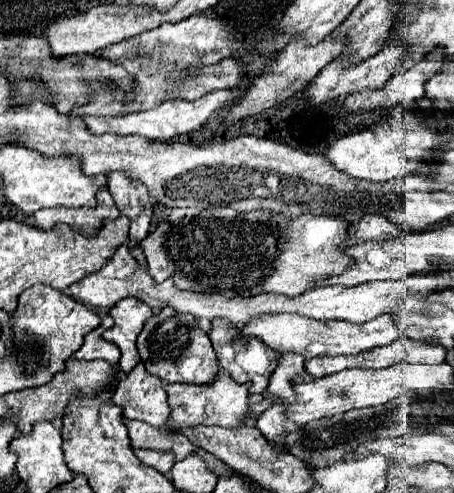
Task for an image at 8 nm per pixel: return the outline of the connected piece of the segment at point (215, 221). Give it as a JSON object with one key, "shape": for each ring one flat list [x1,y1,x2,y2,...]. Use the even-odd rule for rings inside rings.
{"shape":[[208,208,208,210,202,210,198,216,194,218,184,218,176,224,176,228,170,224,170,222,160,222,160,226,150,232,140,244,144,248,144,254,146,254,146,262,148,262,148,272,150,276,154,278,154,282,162,282,166,278,172,278,176,282,176,286,180,290,190,290,190,292,202,292,202,294,224,294,224,296,256,296,256,294,284,294,284,296,300,296,302,292,310,290,314,284,314,280,320,280,320,278,328,278,328,276,338,276,344,272,344,268,350,264,350,258,342,252,342,242,346,240,348,236,348,226,342,218,330,218,330,216,312,216,312,214,304,214,296,220,288,220,288,216,278,216,278,214,270,214,270,212,248,212,248,214,236,214,234,208]]}

